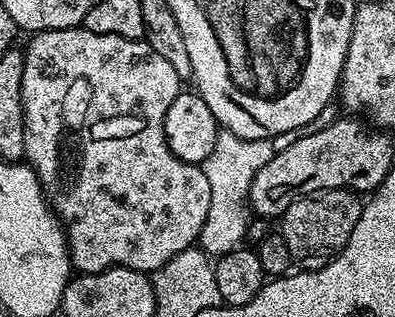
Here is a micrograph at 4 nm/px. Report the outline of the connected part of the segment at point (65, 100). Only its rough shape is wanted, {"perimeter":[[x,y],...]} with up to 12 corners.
{"perimeter":[[84,26],[25,45],[24,160],[79,273],[153,274],[212,189],[176,70]]}

